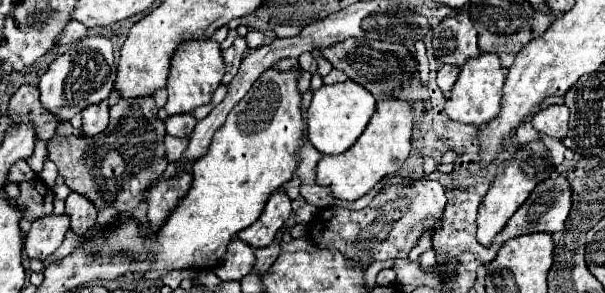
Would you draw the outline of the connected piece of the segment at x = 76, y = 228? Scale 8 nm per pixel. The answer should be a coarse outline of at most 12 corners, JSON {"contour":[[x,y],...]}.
{"contour":[[78,192],[66,198],[70,230],[86,234],[96,222],[96,208]]}

